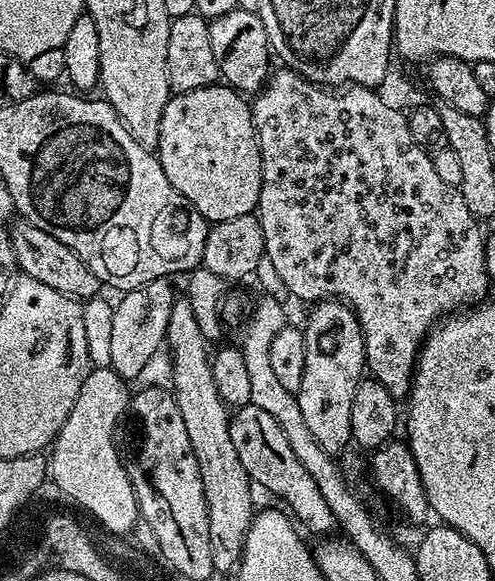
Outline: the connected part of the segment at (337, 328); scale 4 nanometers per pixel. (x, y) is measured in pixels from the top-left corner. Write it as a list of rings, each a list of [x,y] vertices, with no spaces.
[[[325,297],[313,302],[311,307],[308,320],[302,323],[305,369],[295,396],[314,441],[318,441],[328,455],[336,457],[344,446],[352,443],[350,405],[354,401],[354,389],[358,389],[358,381],[366,375],[364,338],[358,317],[344,300]]]

